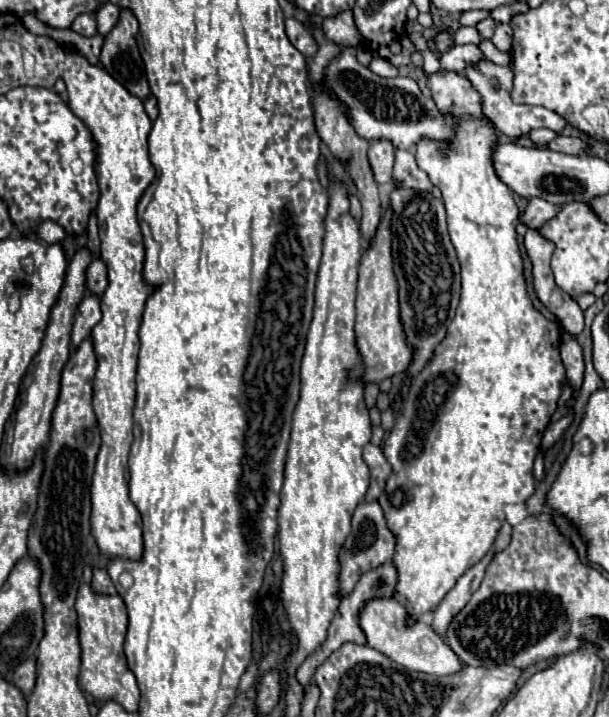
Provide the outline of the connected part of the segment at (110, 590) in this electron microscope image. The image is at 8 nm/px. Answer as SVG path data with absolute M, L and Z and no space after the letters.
M94 569L94 579L92 579L92 589L104 595L116 595L116 587L112 579L108 577L106 569Z

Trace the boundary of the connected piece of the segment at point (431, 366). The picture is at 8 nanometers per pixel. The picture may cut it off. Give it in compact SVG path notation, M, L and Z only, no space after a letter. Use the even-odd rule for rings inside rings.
M440 69L432 75L428 75L428 89L430 89L430 97L434 99L438 111L442 115L450 115L456 117L454 129L452 129L452 137L448 141L432 141L428 137L420 139L418 143L418 151L416 151L416 161L420 165L422 171L428 173L430 181L442 191L442 201L446 205L446 213L448 213L448 231L450 231L450 239L454 245L456 253L458 253L458 261L462 265L462 297L460 297L460 305L456 309L455 317L452 323L448 325L446 337L444 341L434 349L434 355L430 359L430 363L412 379L408 395L404 399L402 411L396 417L396 425L390 431L388 439L384 441L382 449L384 455L388 459L388 463L392 465L392 473L386 481L384 493L380 495L378 503L384 511L386 517L386 525L388 529L394 533L396 537L396 549L394 549L394 565L398 571L398 583L396 583L396 599L400 599L400 603L406 603L406 607L410 609L410 617L408 617L408 625L420 621L420 617L424 613L430 613L432 609L436 609L444 595L456 585L456 579L460 575L464 575L464 571L468 571L470 567L474 567L490 549L492 543L498 535L498 529L502 527L504 521L504 505L506 503L524 503L532 493L534 493L534 457L536 451L540 447L540 439L544 429L550 423L552 413L556 411L556 403L562 391L562 383L566 381L564 375L564 365L560 363L558 357L558 345L560 345L560 329L554 321L546 321L542 317L542 313L538 313L528 297L526 285L524 285L524 277L522 277L522 259L520 259L520 249L518 249L518 241L516 241L516 225L518 225L518 217L520 211L512 199L512 193L508 189L506 183L502 183L502 179L496 175L494 169L494 147L500 143L498 131L496 127L492 127L488 123L488 119L484 117L482 111L482 97L480 93L472 87L472 83L456 71L446 71Z

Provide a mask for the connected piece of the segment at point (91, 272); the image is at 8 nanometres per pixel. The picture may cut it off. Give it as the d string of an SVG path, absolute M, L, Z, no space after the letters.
M100 259L92 261L86 269L86 289L96 295L96 297L102 297L104 291L108 287L108 277L106 277L106 267Z

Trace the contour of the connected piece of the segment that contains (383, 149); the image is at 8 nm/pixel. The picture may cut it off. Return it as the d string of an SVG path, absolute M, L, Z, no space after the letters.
M374 139L370 141L368 159L374 171L374 179L378 183L382 213L389 205L389 194L393 190L392 172L394 167L394 145L386 139Z

